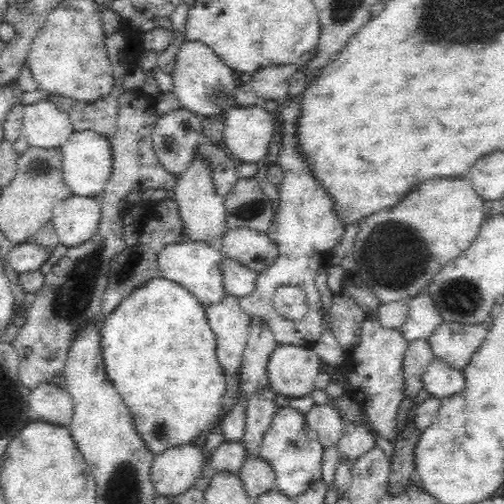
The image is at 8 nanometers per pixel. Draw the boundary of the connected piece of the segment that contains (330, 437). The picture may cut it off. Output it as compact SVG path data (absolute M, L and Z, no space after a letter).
M314 405L303 417L305 426L315 434L324 450L334 448L346 434L346 422L332 406Z

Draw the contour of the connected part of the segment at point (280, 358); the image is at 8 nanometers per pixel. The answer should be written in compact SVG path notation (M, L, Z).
M278 346L268 362L268 376L274 396L286 400L304 398L314 391L321 360L316 352L302 346Z

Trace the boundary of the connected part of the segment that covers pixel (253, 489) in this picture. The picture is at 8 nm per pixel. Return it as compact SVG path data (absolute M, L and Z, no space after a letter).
M261 457L256 460L245 460L237 476L242 481L244 494L252 502L275 488L273 472Z

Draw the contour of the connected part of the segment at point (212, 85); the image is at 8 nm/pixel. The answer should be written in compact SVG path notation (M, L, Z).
M186 40L177 52L176 64L171 72L173 93L182 107L202 118L220 115L236 103L233 71L210 46L200 41Z

